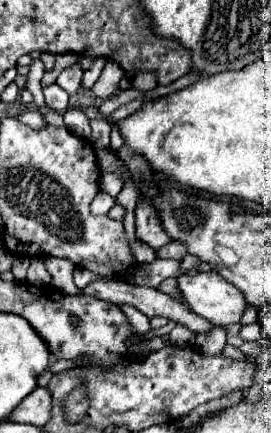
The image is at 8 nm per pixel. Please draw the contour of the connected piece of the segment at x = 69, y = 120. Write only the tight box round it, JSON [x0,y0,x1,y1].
[65,108,91,140]

